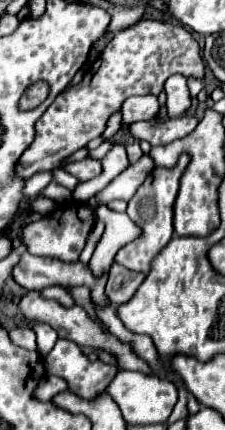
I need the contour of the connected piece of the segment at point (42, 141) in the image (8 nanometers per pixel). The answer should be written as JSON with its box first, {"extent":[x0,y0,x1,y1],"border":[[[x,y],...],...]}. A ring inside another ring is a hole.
{"extent":[16,20,204,180],"border":[[[140,20],[132,30],[122,30],[102,50],[96,62],[86,68],[80,84],[64,90],[36,122],[36,140],[20,156],[16,164],[16,176],[28,180],[38,172],[60,168],[76,150],[84,148],[92,138],[104,132],[104,126],[112,112],[120,110],[122,102],[134,94],[158,96],[164,82],[172,74],[204,76],[204,60],[200,56],[198,42],[182,26],[172,26],[156,20]]]}

